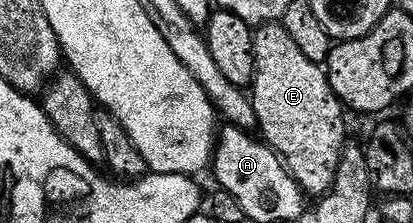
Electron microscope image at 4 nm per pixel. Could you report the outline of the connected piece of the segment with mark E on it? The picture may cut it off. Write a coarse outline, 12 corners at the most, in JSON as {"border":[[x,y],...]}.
{"border":[[280,22],[253,33],[260,139],[301,191],[329,191],[345,116]]}

